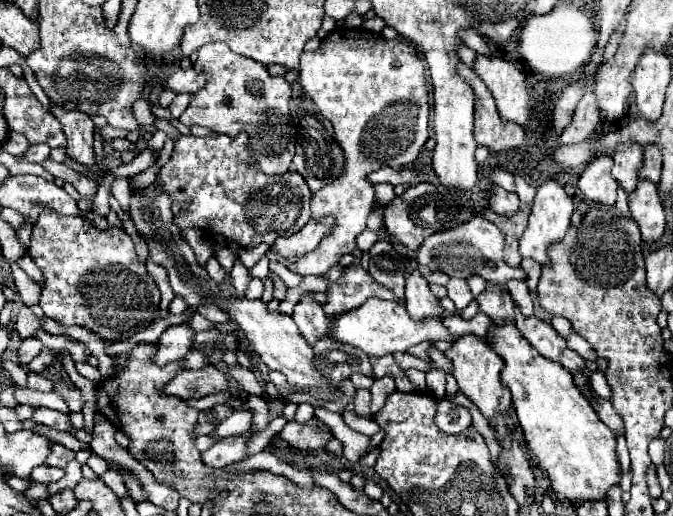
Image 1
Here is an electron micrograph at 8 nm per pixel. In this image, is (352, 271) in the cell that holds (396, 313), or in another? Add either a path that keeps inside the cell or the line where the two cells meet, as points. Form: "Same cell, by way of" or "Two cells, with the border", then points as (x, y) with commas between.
Two cells, with the border (330, 320), (334, 319), (335, 315), (354, 310), (354, 308), (361, 306), (371, 297), (399, 302)

